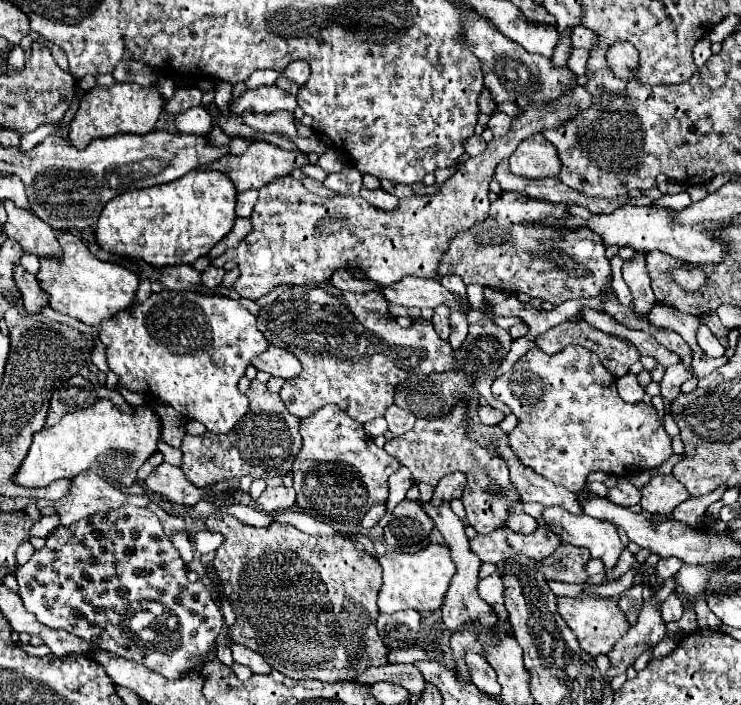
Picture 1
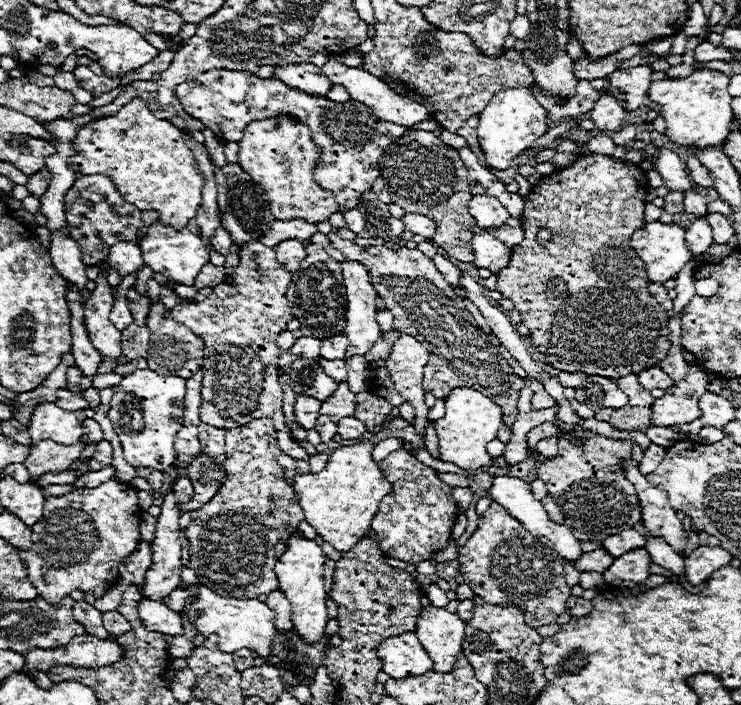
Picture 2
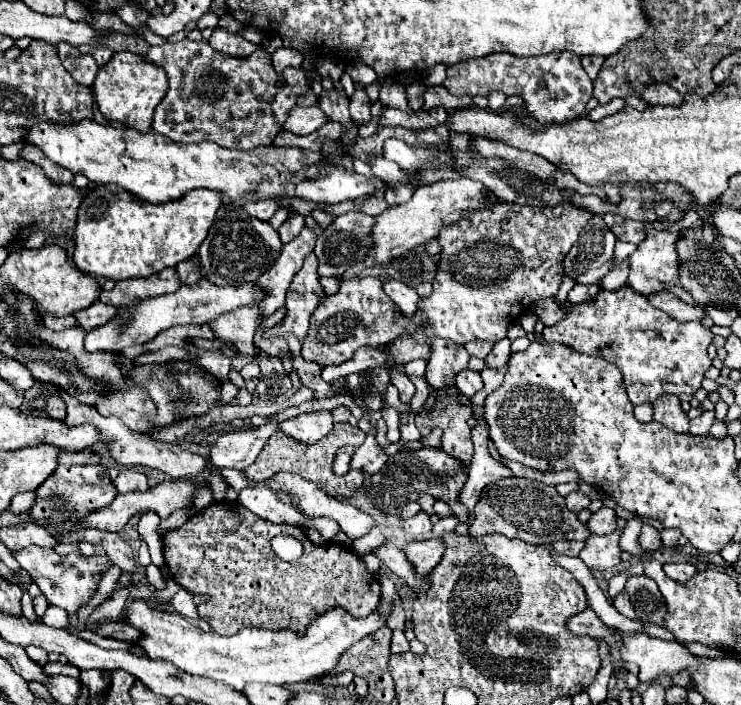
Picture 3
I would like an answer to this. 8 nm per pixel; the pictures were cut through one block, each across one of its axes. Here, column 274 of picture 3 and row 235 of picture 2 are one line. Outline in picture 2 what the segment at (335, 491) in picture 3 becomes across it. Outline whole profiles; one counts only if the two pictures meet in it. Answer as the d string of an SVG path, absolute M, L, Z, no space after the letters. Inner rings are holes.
M408 130L402 134L398 142L386 146L380 162L380 176L386 180L390 198L394 204L404 208L406 212L426 214L436 222L434 242L446 250L452 258L460 262L472 262L472 236L470 230L476 226L476 220L468 212L468 202L472 198L468 188L468 170L458 156L458 150L444 144L434 132L424 130Z

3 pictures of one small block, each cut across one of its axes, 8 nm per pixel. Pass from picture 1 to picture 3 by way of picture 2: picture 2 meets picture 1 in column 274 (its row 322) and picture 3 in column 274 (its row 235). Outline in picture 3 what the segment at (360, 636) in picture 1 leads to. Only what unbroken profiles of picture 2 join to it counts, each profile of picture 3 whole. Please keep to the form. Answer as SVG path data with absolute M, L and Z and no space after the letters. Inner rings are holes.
M214 502L208 508L190 516L180 528L166 532L164 534L164 558L166 558L166 566L172 578L182 588L186 588L192 594L210 596L208 602L198 604L198 612L204 620L208 620L208 624L212 626L216 634L230 636L246 626L256 626L256 628L264 628L272 632L292 630L304 636L308 626L326 610L340 606L340 608L346 608L352 616L364 618L370 612L374 612L380 604L378 578L366 570L362 558L356 556L350 548L342 548L336 544L316 546L304 536L300 526L292 526L292 530L284 526L276 526L252 514L248 508L244 508L238 502L228 502L228 504ZM278 534L288 534L302 542L304 554L300 560L284 562L274 554L270 540Z

